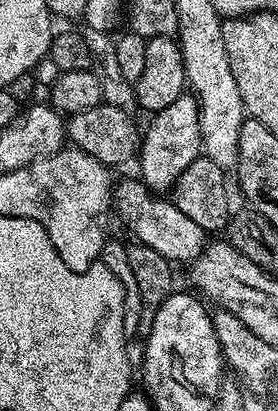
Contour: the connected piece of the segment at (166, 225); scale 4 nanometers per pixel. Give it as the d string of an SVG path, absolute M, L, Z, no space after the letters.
M141 181L121 183L120 206L122 202L122 214L130 225L130 230L135 234L137 241L143 246L160 252L172 264L178 262L193 263L202 257L207 245L208 234L200 228L200 224L188 220L180 208L176 208L173 201L164 199L157 193L151 192L142 185Z

